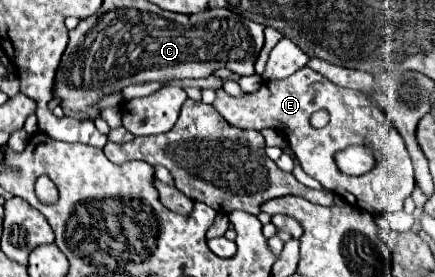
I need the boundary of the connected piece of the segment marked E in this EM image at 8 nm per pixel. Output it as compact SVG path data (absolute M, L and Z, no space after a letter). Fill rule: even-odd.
M300 68L284 80L262 82L256 92L248 92L238 98L230 96L224 88L216 88L214 108L236 128L282 130L288 138L290 148L300 160L302 170L322 182L326 190L342 196L346 202L360 210L372 214L402 210L404 200L414 190L414 168L408 150L402 136L382 112L382 108L378 108L378 104L372 102L366 94L336 86L310 68ZM320 108L326 108L330 112L330 124L326 128L312 128L310 116ZM352 144L370 144L376 146L380 152L376 168L364 176L342 174L334 162L334 154Z

